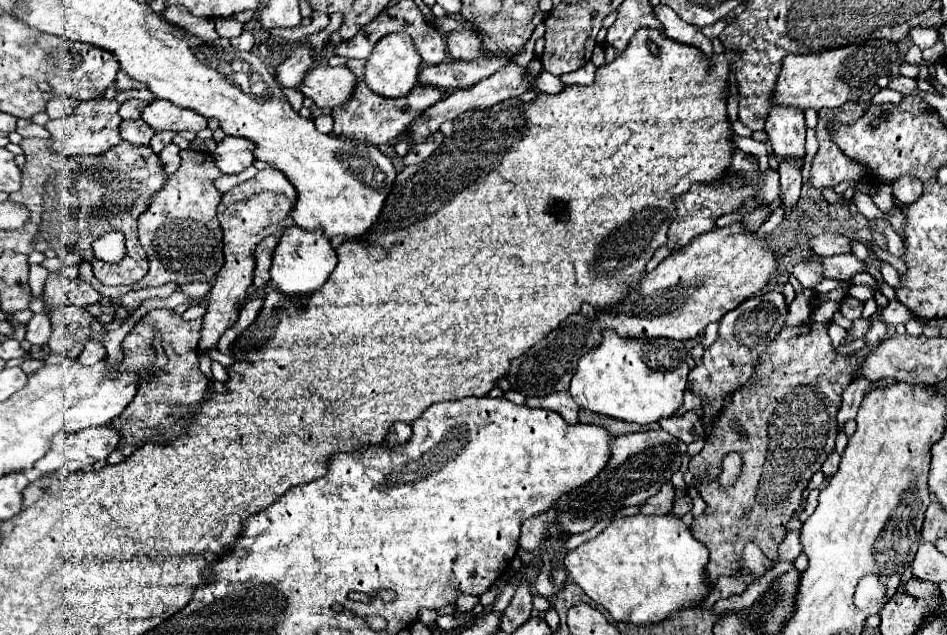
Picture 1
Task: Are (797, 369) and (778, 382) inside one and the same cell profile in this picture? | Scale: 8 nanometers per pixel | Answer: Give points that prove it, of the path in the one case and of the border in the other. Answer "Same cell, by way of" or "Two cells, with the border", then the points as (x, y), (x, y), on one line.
Same cell, by way of (780, 369)

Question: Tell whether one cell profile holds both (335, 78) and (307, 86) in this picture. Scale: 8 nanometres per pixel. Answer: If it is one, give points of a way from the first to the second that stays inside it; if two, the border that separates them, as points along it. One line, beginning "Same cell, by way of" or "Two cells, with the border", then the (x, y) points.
Same cell, by way of (312, 79)

